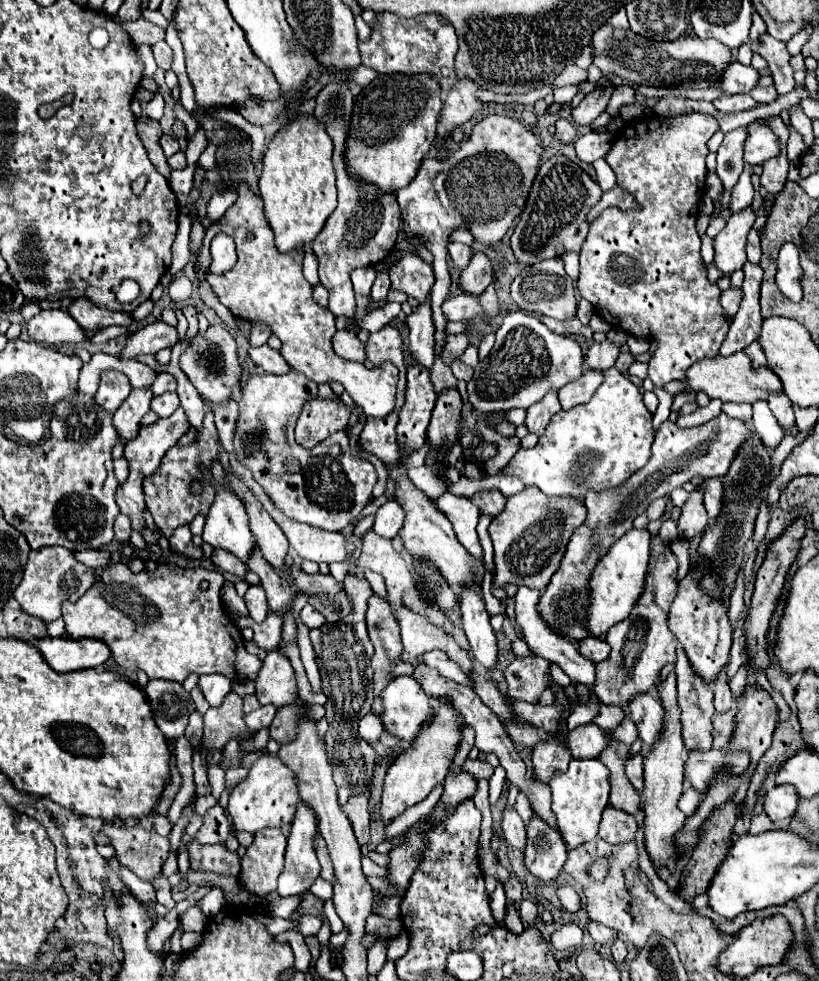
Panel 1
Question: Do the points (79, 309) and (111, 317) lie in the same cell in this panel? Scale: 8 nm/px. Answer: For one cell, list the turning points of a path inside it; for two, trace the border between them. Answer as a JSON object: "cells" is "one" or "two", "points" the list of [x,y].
{"cells":"one","points":[[93,318]]}

